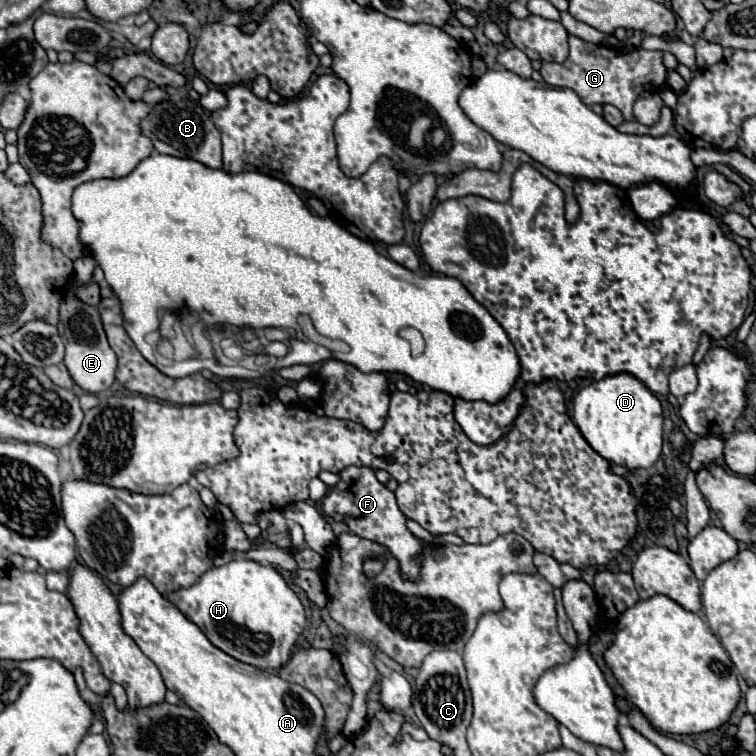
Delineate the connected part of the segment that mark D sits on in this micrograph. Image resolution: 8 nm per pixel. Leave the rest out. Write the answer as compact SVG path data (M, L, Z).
M633 375L605 377L581 389L573 399L573 423L585 441L609 463L627 469L647 469L663 449L663 409L659 399Z

